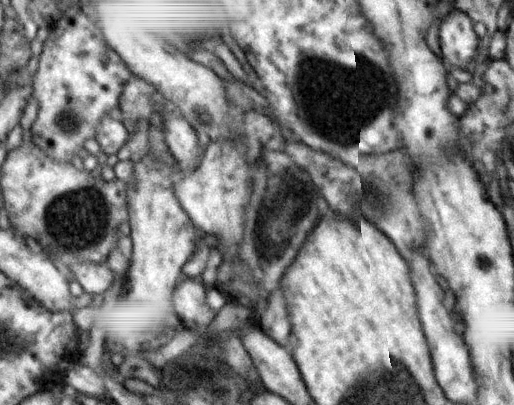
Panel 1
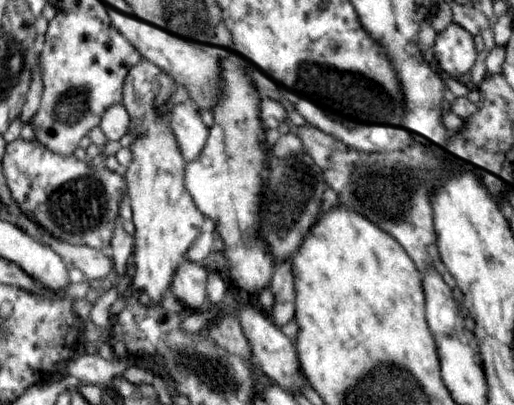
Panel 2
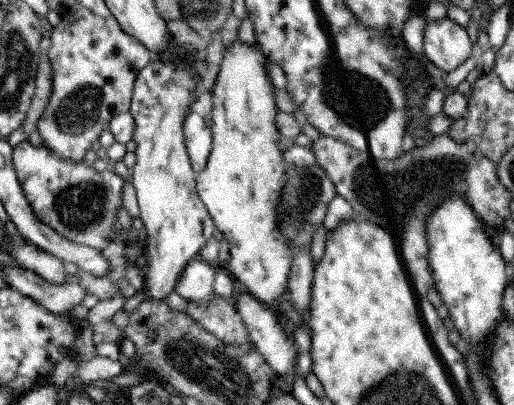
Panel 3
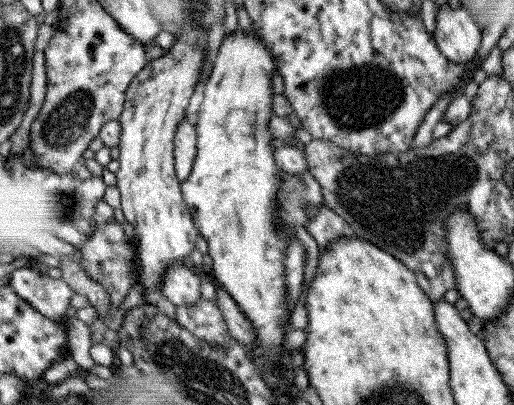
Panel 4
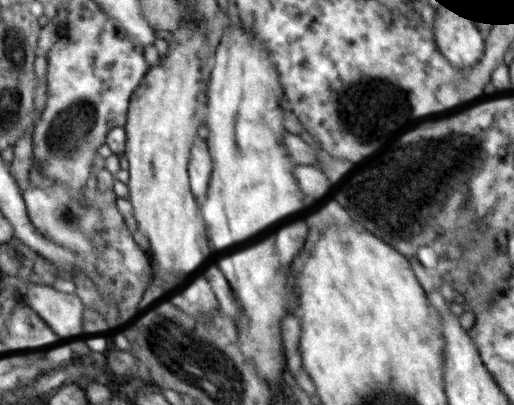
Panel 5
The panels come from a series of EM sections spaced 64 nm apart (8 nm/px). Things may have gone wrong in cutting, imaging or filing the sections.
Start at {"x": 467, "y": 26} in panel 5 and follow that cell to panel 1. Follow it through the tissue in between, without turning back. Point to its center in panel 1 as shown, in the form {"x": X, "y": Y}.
{"x": 458, "y": 43}

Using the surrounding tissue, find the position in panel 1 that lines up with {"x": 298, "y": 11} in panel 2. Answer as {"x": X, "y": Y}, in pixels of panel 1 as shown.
{"x": 303, "y": 10}

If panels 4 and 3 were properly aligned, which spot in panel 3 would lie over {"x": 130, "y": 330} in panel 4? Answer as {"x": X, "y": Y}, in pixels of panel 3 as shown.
{"x": 138, "y": 324}

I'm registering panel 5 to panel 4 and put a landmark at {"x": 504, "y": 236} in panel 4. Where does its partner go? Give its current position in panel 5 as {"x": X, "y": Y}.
{"x": 503, "y": 220}

